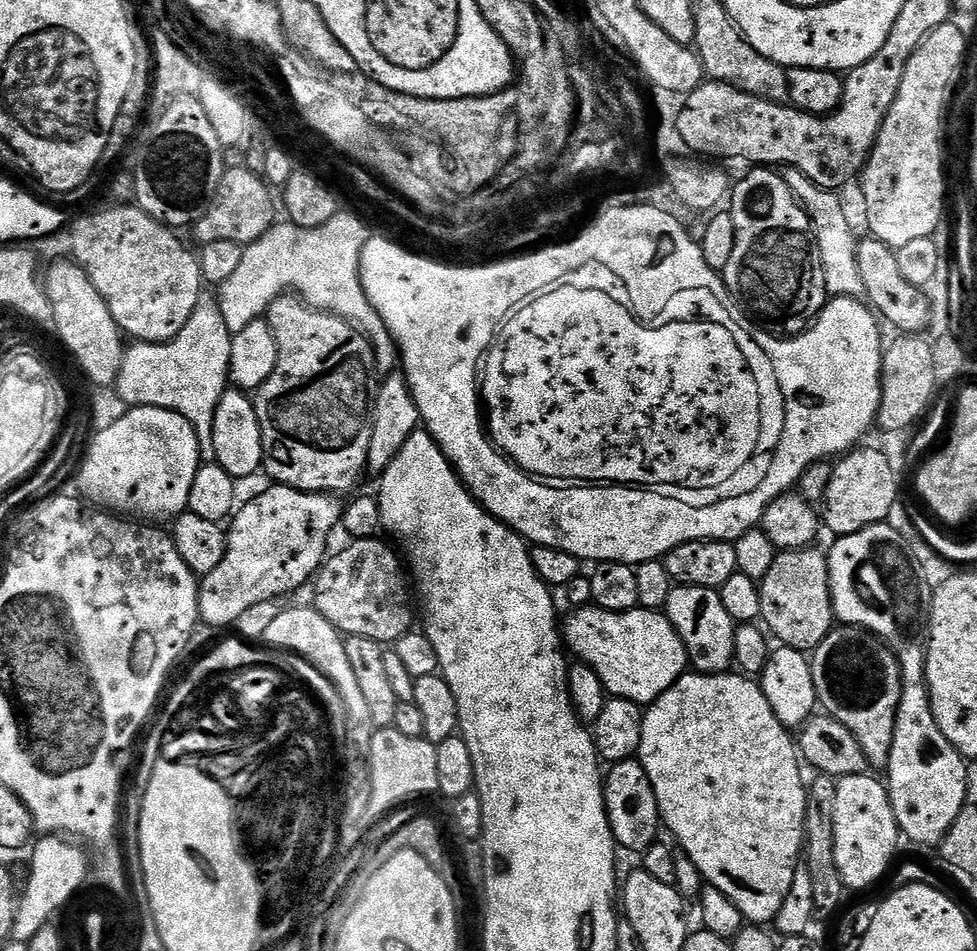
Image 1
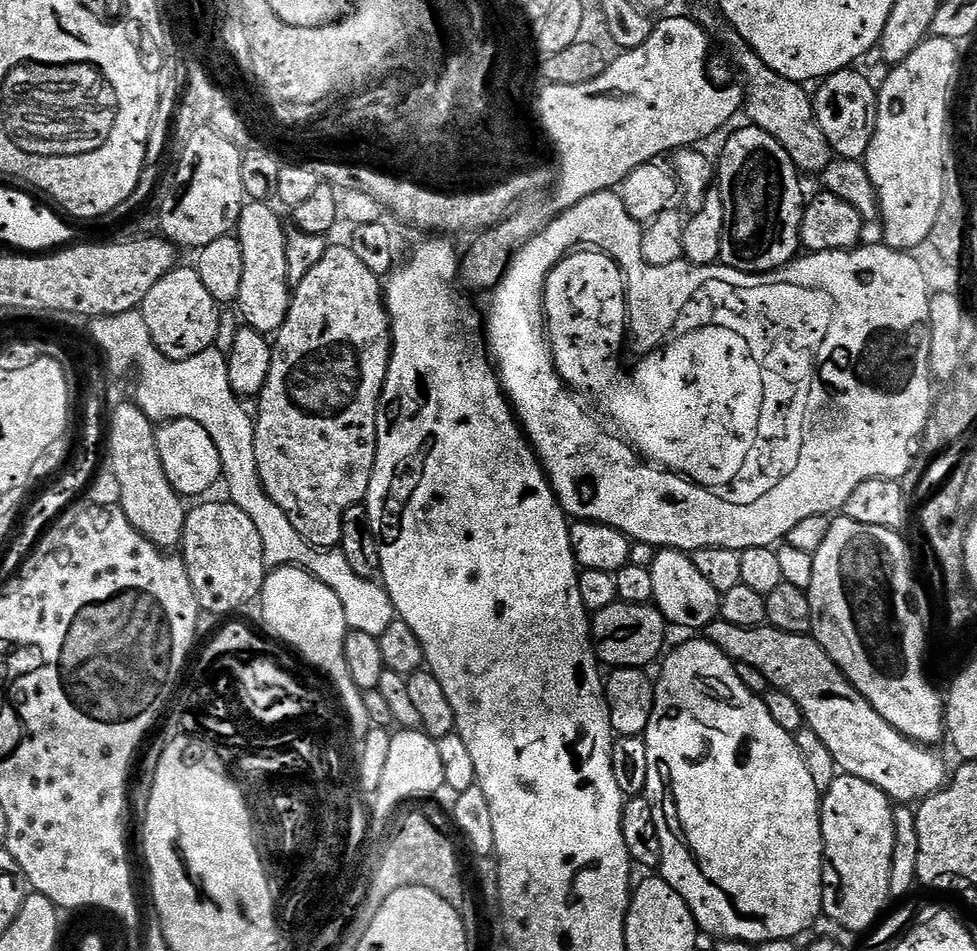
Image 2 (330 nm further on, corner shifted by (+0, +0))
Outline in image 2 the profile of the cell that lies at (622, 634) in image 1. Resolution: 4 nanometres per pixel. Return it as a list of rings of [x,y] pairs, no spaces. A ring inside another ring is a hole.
[[[717,618],[708,625],[706,636],[737,665],[749,664],[754,666],[754,670],[762,670],[773,689],[786,693],[790,698],[794,698],[794,702],[798,702],[807,727],[816,731],[829,748],[841,773],[857,776],[878,786],[883,792],[888,793],[888,799],[893,802],[920,802],[945,787],[950,776],[950,768],[948,772],[943,758],[936,750],[909,740],[898,729],[892,728],[890,722],[886,722],[886,718],[882,718],[878,710],[874,710],[872,703],[857,692],[855,686],[848,683],[848,677],[836,667],[836,663],[825,654],[811,635],[783,632],[771,626],[743,628]]]

